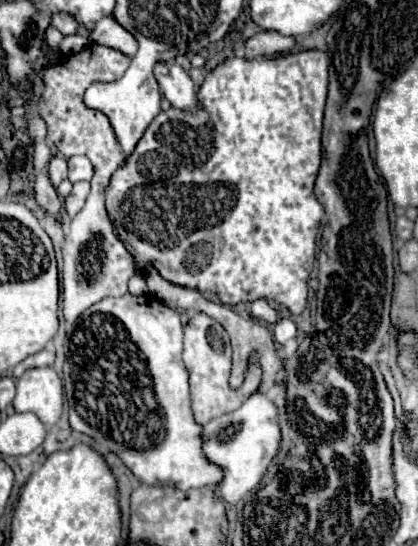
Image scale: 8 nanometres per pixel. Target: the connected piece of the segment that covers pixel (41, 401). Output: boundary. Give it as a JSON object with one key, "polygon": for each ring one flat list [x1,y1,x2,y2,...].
{"polygon":[[32,368,16,380,16,412,34,412,44,424,56,424,62,416,64,384,54,368]]}

